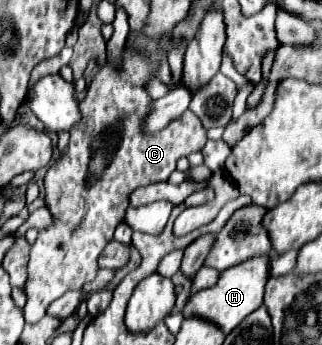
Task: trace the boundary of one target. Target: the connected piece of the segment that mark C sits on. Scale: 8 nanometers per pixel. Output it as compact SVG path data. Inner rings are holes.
M125 45L121 67L117 69L107 61L91 79L87 95L79 103L81 119L69 131L69 147L45 175L45 203L53 215L53 225L39 231L31 247L25 323L37 323L57 297L67 291L81 291L85 283L97 277L97 257L113 239L113 231L129 207L129 195L137 187L167 181L179 157L205 147L207 129L189 109L159 133L143 131L143 119L153 109L153 99L145 87L155 75L157 63L147 59L141 47Z

